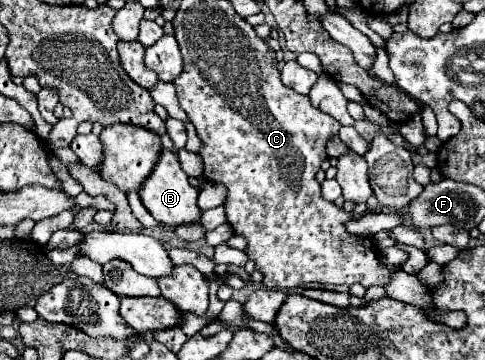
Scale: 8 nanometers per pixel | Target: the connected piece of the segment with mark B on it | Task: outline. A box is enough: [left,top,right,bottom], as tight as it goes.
[140,149,202,229]

